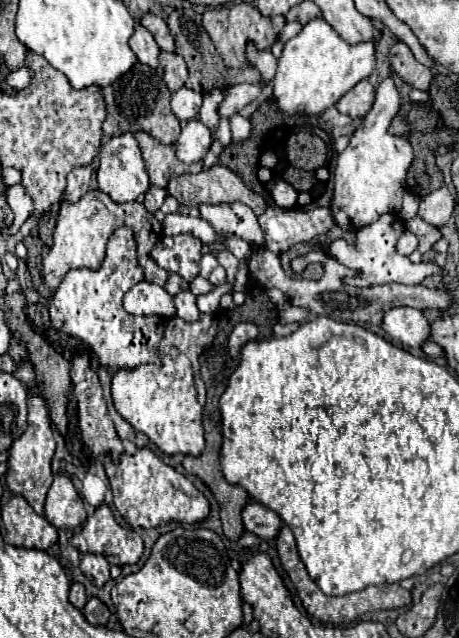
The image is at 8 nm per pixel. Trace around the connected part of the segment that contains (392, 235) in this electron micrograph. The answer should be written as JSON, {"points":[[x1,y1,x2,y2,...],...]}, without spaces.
{"points":[[384,214,380,216,374,224,364,226,362,230,356,232,356,244,346,242,346,240,336,240,330,246,330,254,342,262,344,266,352,268,358,272,356,278,364,280,364,286,376,286,376,284,388,284,388,282,398,282,398,284,420,284,424,278,442,274,442,268,434,262,420,262,412,264,406,256,396,252,396,242,402,236,402,220,394,214]]}

